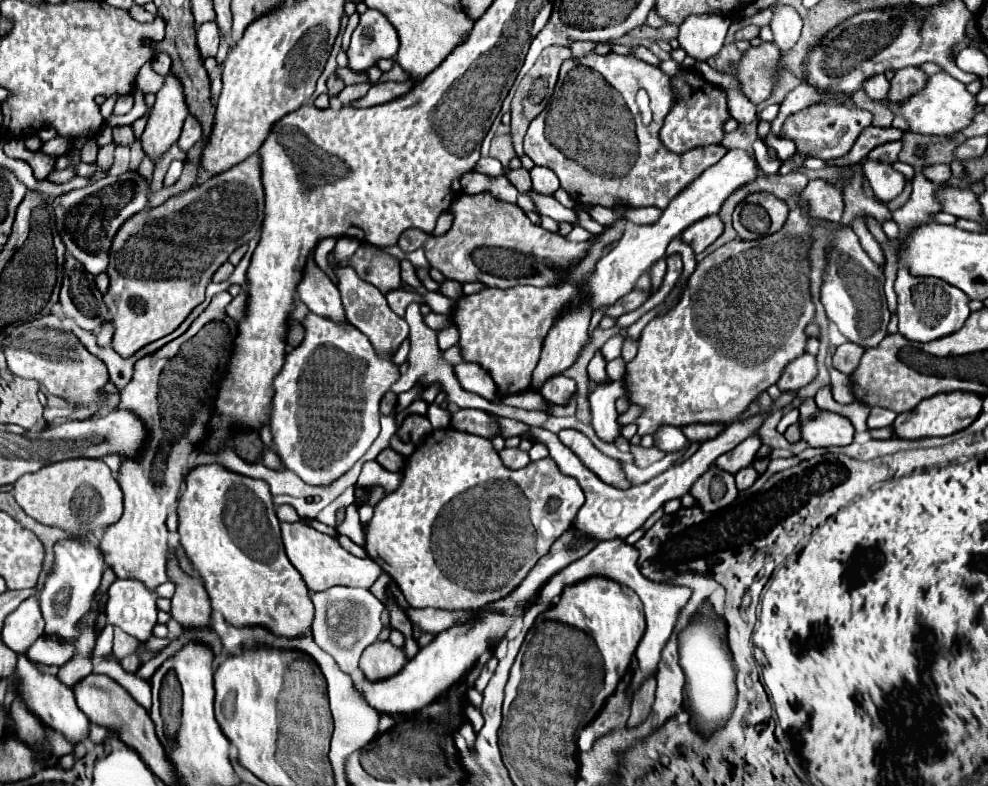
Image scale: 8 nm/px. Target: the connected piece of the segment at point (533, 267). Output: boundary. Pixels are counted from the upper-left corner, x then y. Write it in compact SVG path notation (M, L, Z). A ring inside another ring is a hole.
M490 193L460 195L452 203L452 213L454 223L444 235L432 237L416 231L416 249L422 245L428 263L446 279L460 283L480 281L488 287L550 287L560 283L562 275L576 267L590 249L588 243L572 243L558 233L532 225L518 205L500 201Z

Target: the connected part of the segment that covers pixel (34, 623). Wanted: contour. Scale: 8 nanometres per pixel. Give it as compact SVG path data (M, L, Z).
M30 597L20 603L16 611L12 611L4 619L2 641L14 653L24 653L38 637L44 633L44 621L40 617L40 605L36 597Z

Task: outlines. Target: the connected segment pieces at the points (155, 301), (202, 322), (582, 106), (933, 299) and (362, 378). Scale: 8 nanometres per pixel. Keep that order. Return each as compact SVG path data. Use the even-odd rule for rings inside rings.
M254 153L240 165L210 177L208 181L168 199L156 209L144 209L130 217L112 243L110 253L110 289L104 303L112 313L114 339L112 347L120 357L132 357L144 345L170 335L190 315L190 311L204 301L204 289L216 269L240 245L248 243L264 221L264 189L260 181L260 155Z
M230 293L216 295L182 337L136 363L136 373L128 389L120 393L118 407L134 411L146 421L150 441L136 461L122 461L118 481L124 493L124 515L104 531L100 551L118 579L136 579L150 591L168 581L166 517L176 505L186 463L192 455L198 455L196 443L206 437L206 423L232 355L236 321L224 315L228 303Z
M590 53L580 61L568 59L560 69L560 79L556 83L548 109L544 109L528 127L528 133L524 137L524 153L536 165L552 169L560 179L560 187L576 203L590 205L590 207L602 205L608 209L614 209L618 205L628 205L628 207L652 205L658 209L666 209L666 205L682 189L686 189L694 179L698 179L708 167L712 167L728 153L728 149L722 143L694 147L688 153L672 153L662 145L660 129L664 125L666 113L670 113L672 105L676 103L676 97L678 95L672 89L670 77L662 69L644 63L634 55L624 57L618 53L608 53L608 55ZM638 89L644 89L650 95L650 109L652 109L650 125L642 123L640 109L634 101Z
M900 267L894 281L898 295L898 333L908 341L930 343L958 331L970 315L968 297L964 291L936 277L914 277L906 267Z
M310 313L308 319L306 319L306 323L304 323L304 329L306 329L304 341L300 343L300 347L296 347L294 351L290 351L290 353L286 355L284 367L282 367L282 371L278 373L278 377L274 379L274 389L276 389L276 393L274 393L274 399L272 399L270 429L272 429L272 435L274 435L274 451L278 451L278 457L282 459L284 467L290 469L292 473L296 473L296 475L298 475L300 479L304 479L308 485L328 487L328 485L332 485L336 479L340 479L348 469L352 469L354 463L368 451L368 447L370 447L370 445L374 443L374 439L378 437L378 433L380 433L380 411L378 411L378 403L380 403L382 395L392 387L392 383L396 381L396 377L400 375L400 371L398 371L398 367L392 363L392 357L384 357L384 359L376 357L376 353L374 353L370 341L364 337L364 333L360 333L360 331L358 331L356 327L352 327L352 325L332 325L332 321L324 321L324 317L316 317L314 313ZM330 347L336 349L338 357L344 357L344 359L336 359L336 367L338 367L338 365L348 365L348 371L352 371L352 373L348 373L348 375L344 375L344 373L332 373Z

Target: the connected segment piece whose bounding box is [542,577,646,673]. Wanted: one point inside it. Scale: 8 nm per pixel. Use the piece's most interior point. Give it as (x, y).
(613, 617)

